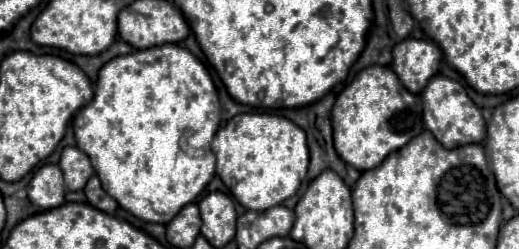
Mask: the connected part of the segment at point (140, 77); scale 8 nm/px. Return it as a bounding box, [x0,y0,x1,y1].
[74,44,221,224]

